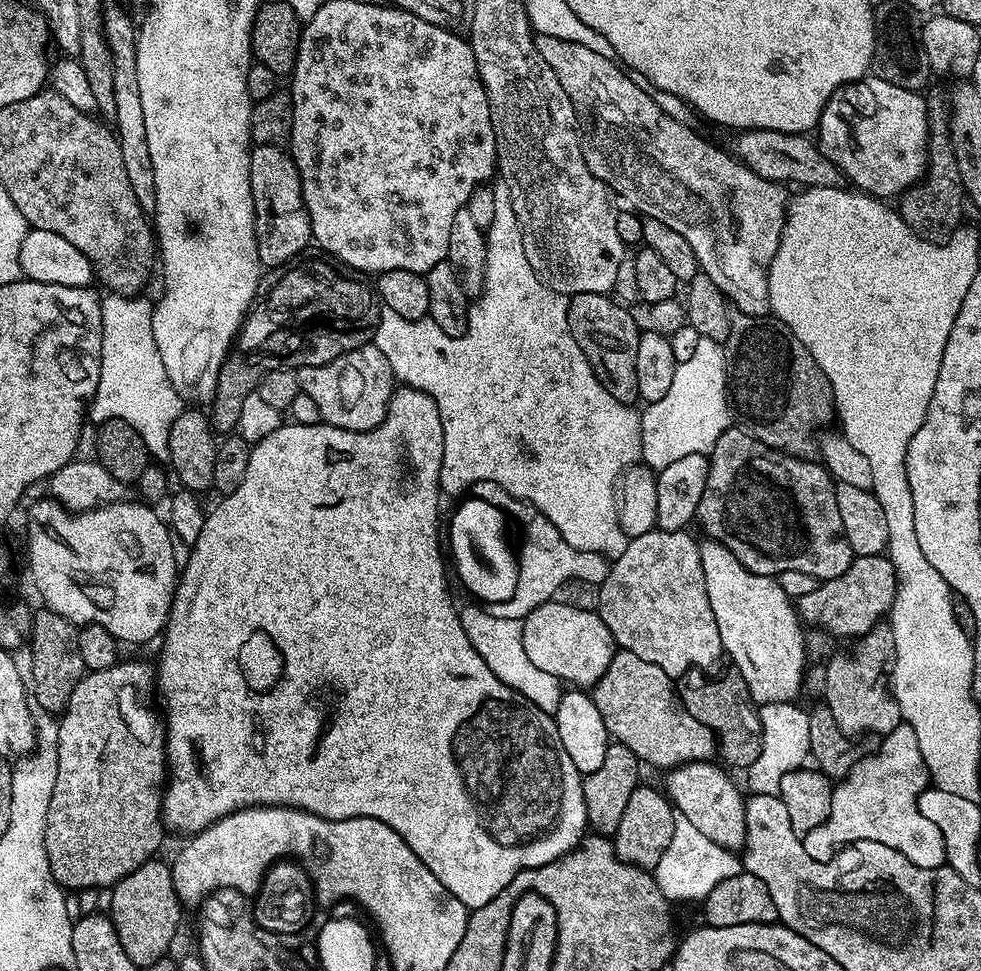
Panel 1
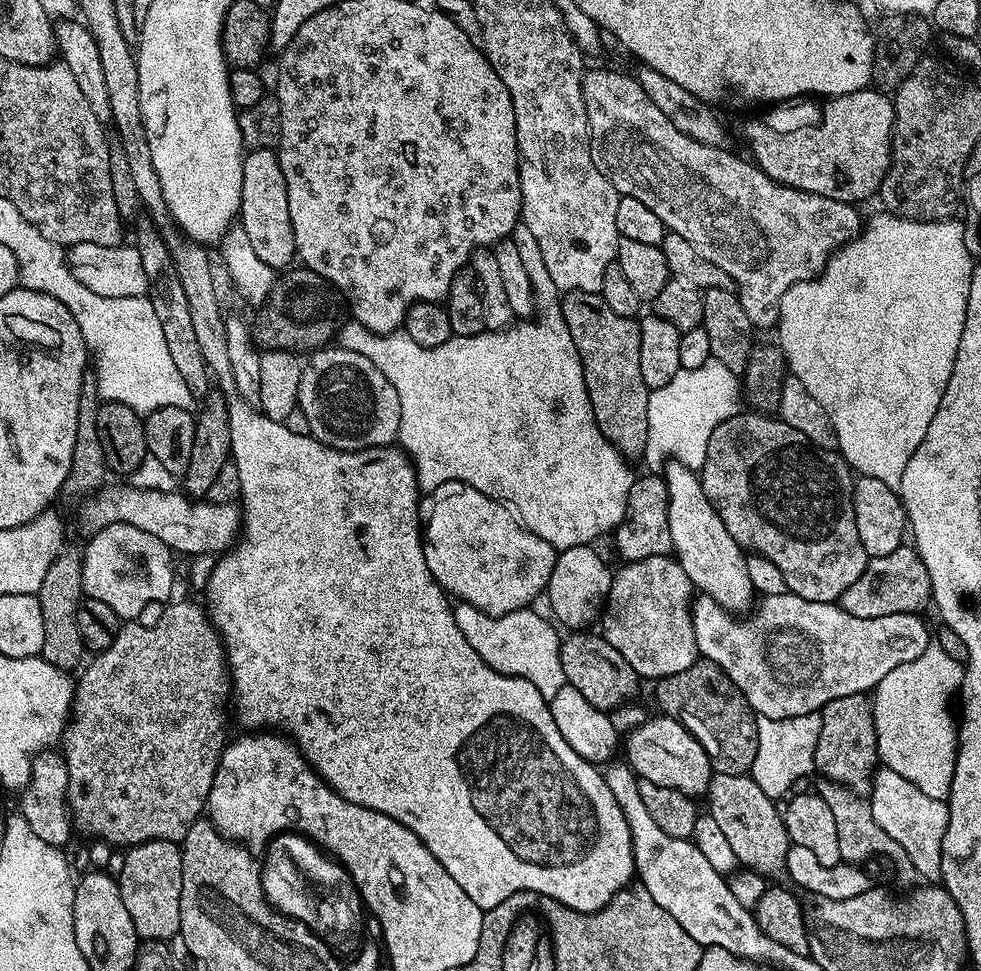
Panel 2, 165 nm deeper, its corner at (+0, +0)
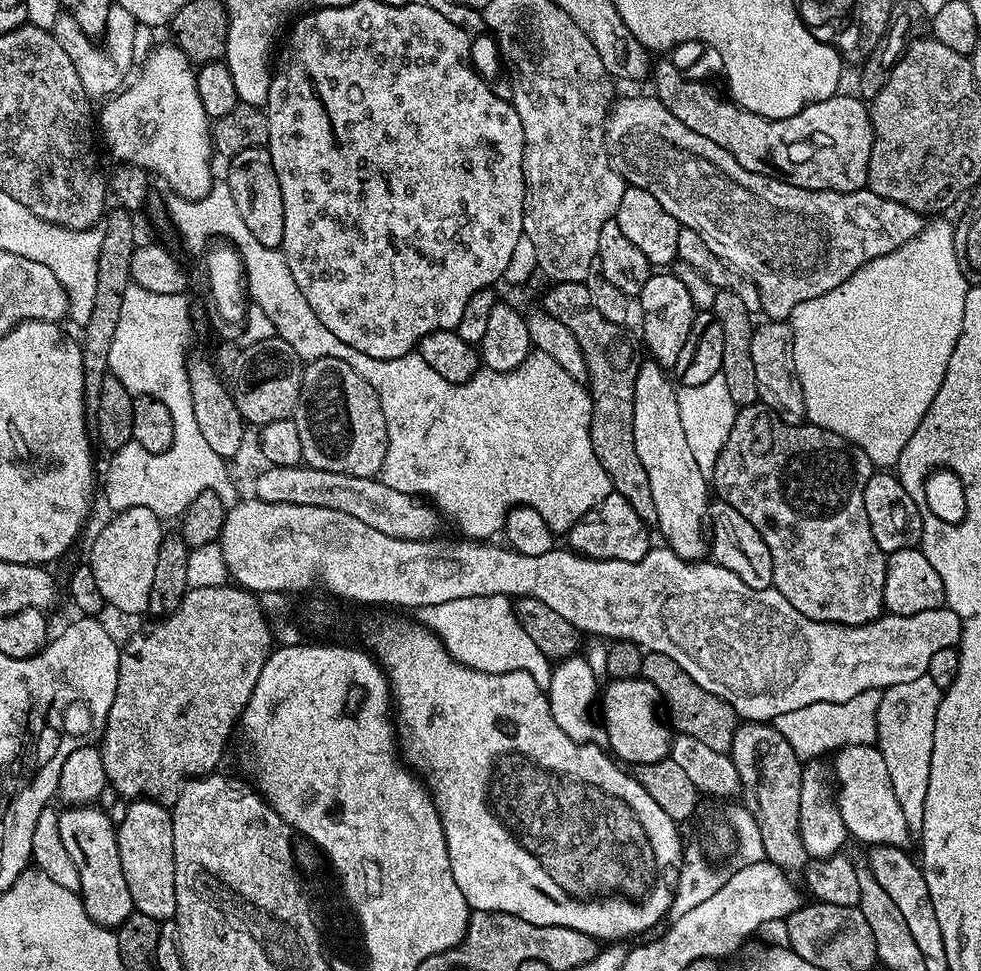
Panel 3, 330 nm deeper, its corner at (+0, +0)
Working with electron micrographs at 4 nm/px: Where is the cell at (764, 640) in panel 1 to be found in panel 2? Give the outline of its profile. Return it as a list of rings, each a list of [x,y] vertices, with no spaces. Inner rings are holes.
[[[668,462],[663,465],[662,475],[668,483],[668,518],[675,560],[681,564],[697,593],[712,596],[714,602],[733,614],[743,613],[740,611],[748,603],[751,605],[754,597],[745,549],[734,542],[730,530],[722,526],[722,518],[718,518],[714,506],[710,506],[710,498],[706,498],[700,477],[693,469]]]

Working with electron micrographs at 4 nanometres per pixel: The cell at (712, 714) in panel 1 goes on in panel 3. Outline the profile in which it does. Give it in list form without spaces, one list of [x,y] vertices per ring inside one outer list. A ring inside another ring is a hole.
[[[645,651],[640,676],[658,690],[667,719],[679,735],[698,738],[698,742],[710,746],[710,750],[728,752],[731,749],[732,736],[738,727],[738,717],[730,702],[718,698],[718,694],[702,691],[682,670],[682,666],[678,666],[674,658],[666,658],[666,654]]]

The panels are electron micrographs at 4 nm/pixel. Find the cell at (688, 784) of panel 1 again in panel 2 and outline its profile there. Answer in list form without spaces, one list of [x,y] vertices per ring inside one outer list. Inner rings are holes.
[[[656,714],[644,724],[627,733],[622,744],[628,763],[637,777],[646,782],[658,782],[658,786],[670,786],[682,794],[700,798],[707,793],[713,778],[712,763],[702,750],[698,738],[686,731],[672,716]]]

